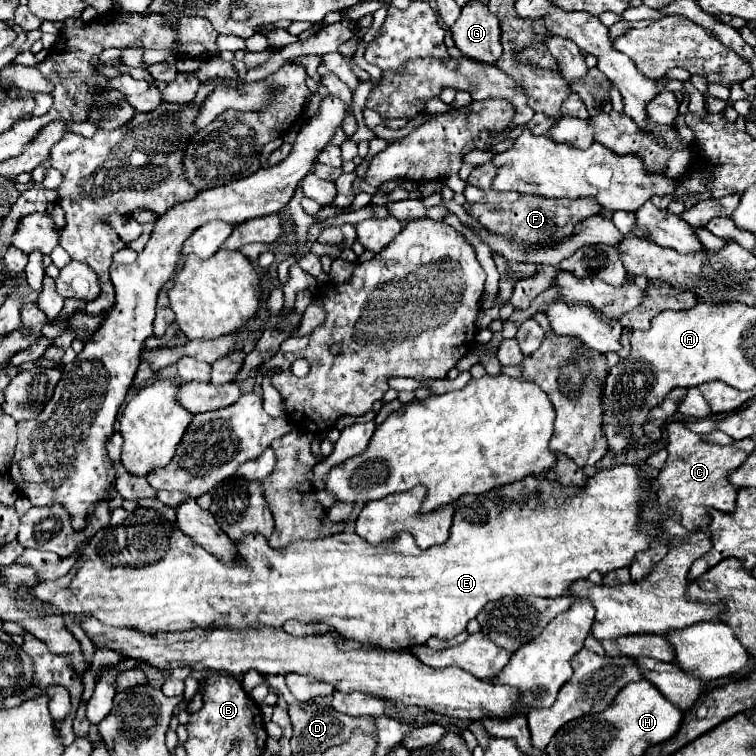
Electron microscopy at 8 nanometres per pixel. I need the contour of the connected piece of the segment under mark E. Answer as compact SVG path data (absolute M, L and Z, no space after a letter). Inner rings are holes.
M634 465L602 469L590 477L584 487L562 487L542 475L530 475L520 483L496 487L484 495L460 497L454 503L454 525L444 545L420 549L408 533L398 533L392 541L370 545L356 533L336 533L324 539L294 541L282 549L272 549L264 537L248 535L248 539L238 545L244 563L234 567L222 565L154 509L140 507L134 513L116 509L110 525L90 539L80 557L82 561L78 561L64 579L52 583L42 581L28 589L28 595L56 607L60 613L92 615L104 625L136 631L282 627L288 619L300 623L324 621L340 633L344 647L374 645L398 651L422 645L430 637L452 639L466 629L468 621L472 621L488 601L506 595L560 597L568 593L572 581L586 579L592 571L606 575L630 565L638 551L652 545L636 531L636 521L646 501L648 489L640 481L638 467Z

